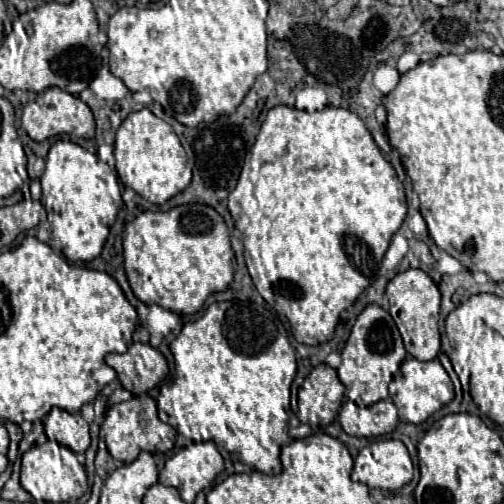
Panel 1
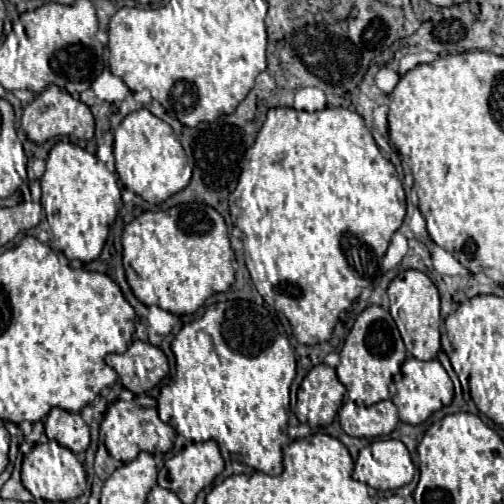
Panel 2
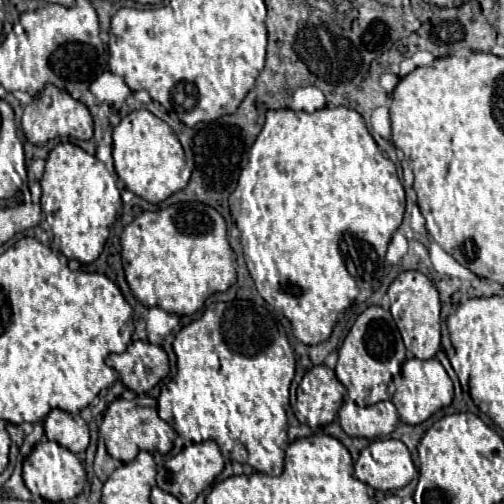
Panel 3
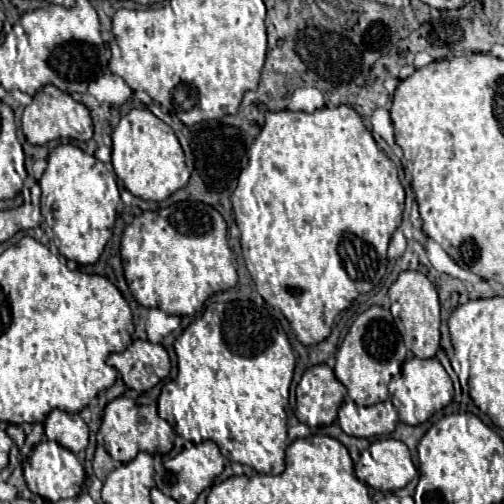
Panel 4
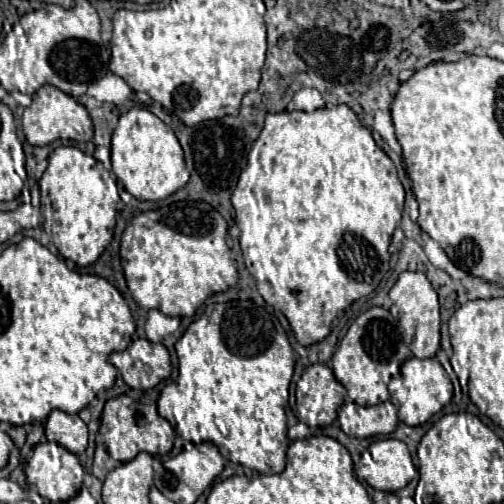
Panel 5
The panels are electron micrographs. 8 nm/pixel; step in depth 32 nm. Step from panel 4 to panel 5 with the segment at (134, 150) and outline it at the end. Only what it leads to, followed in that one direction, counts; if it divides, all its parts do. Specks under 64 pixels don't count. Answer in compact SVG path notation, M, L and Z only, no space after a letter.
M138 106L122 114L112 132L112 172L124 184L126 192L138 200L162 200L182 188L190 178L182 146L172 128L150 110Z

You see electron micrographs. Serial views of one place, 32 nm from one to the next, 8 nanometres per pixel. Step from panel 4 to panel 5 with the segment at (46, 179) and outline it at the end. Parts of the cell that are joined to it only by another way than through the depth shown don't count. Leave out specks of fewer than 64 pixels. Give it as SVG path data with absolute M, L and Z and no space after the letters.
M60 146L50 154L48 168L38 184L44 228L50 232L58 252L76 266L94 264L110 244L116 217L124 208L116 188L116 176L78 148Z

